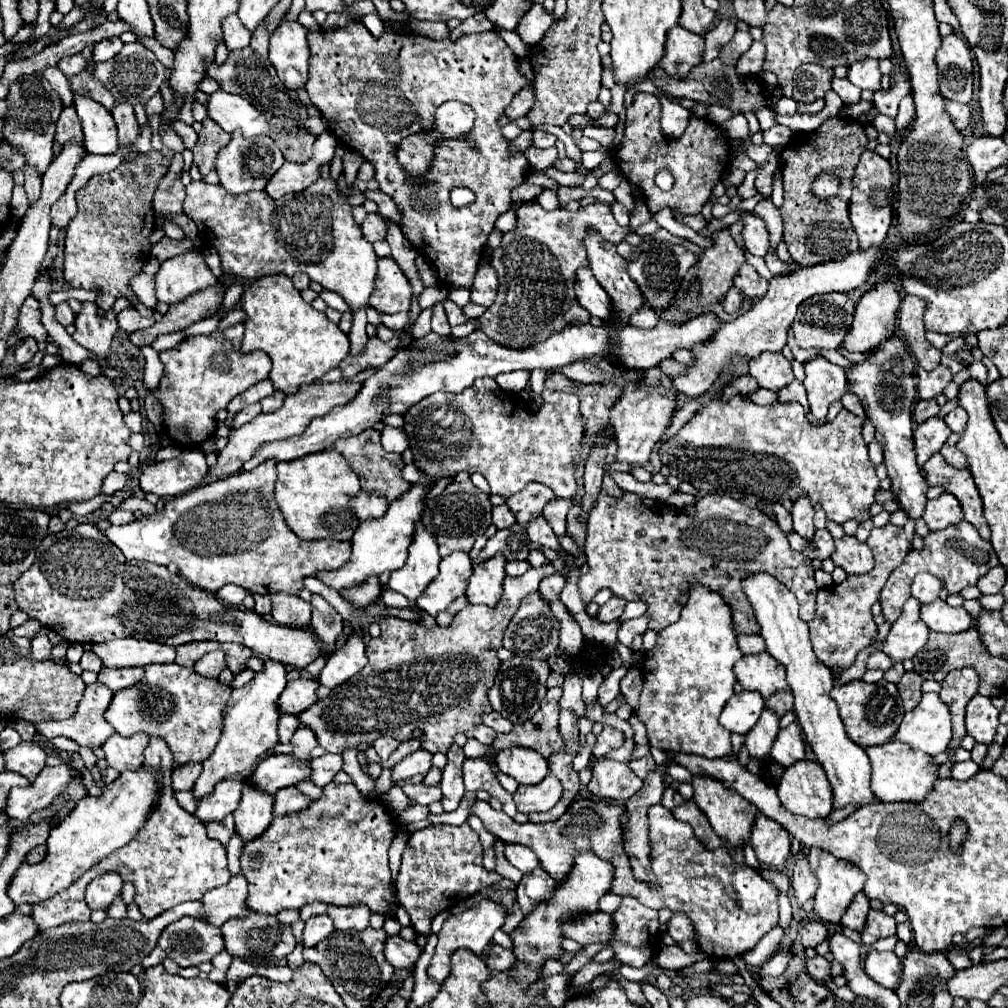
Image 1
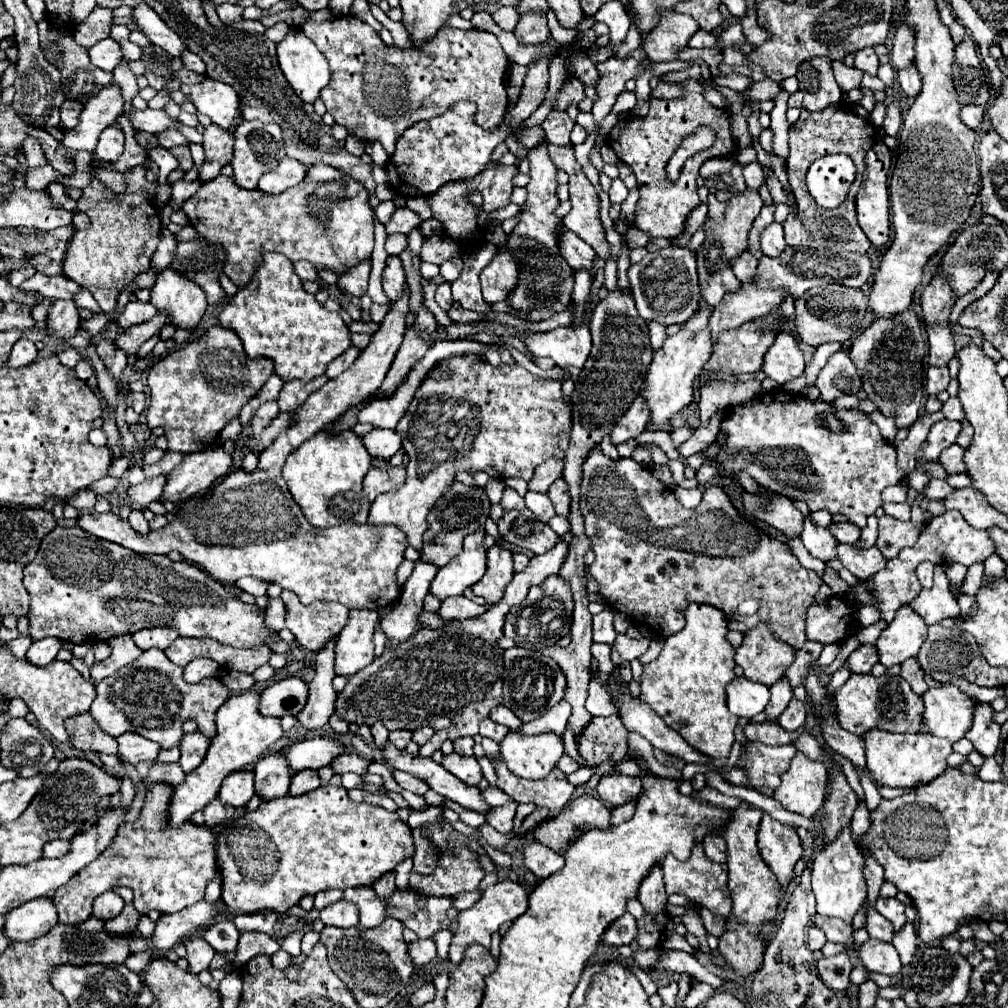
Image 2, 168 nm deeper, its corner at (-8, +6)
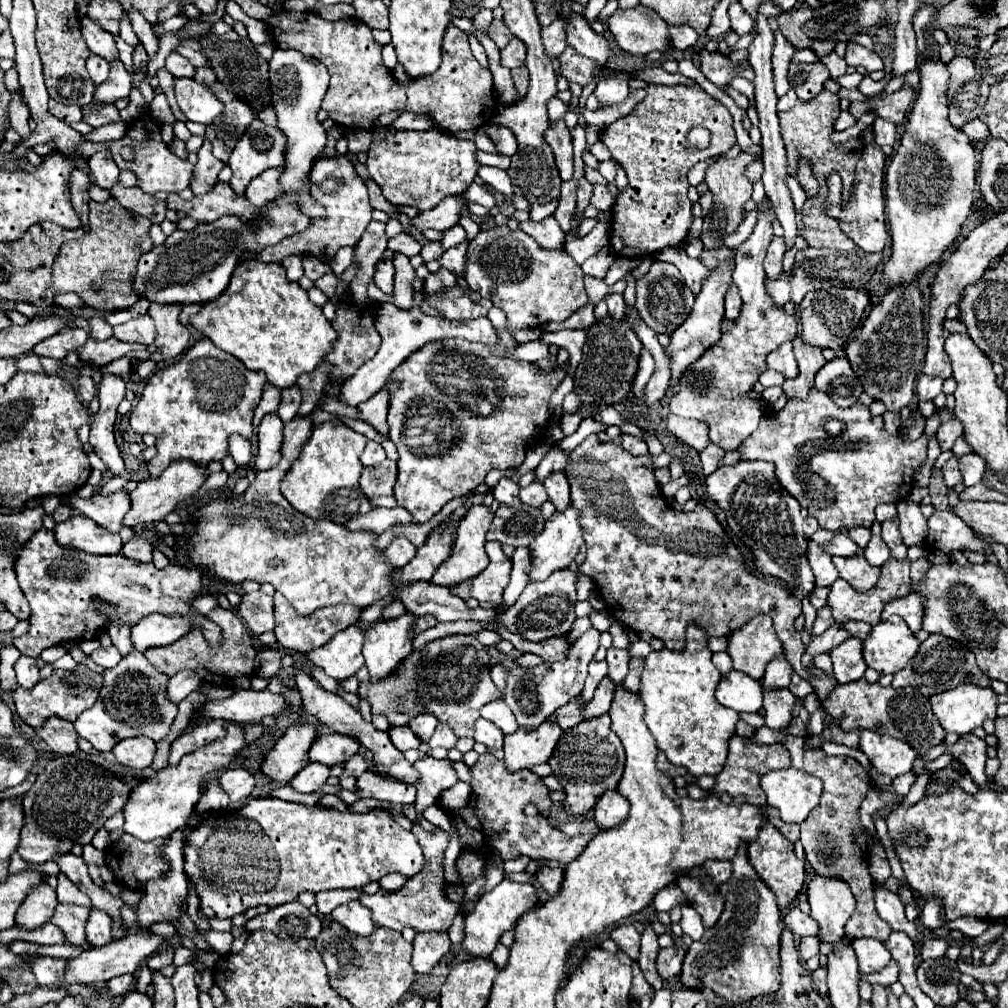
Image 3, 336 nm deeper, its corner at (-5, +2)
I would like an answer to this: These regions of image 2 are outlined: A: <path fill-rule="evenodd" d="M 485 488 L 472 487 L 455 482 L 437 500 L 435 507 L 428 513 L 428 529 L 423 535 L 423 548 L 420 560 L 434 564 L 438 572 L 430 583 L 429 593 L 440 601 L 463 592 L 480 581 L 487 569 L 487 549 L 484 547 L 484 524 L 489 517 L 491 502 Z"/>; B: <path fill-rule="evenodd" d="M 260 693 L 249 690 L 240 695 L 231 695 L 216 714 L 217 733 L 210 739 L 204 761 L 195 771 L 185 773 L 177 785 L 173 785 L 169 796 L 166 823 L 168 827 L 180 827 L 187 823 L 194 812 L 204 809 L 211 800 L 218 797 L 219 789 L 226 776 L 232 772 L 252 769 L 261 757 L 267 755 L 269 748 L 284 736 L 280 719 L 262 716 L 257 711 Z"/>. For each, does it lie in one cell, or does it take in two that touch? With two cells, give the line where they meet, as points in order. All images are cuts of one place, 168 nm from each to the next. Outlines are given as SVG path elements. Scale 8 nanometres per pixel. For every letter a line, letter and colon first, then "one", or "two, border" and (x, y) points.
A: two, border (483, 529), (477, 528), (470, 532), (462, 540), (459, 552), (439, 569)
B: one

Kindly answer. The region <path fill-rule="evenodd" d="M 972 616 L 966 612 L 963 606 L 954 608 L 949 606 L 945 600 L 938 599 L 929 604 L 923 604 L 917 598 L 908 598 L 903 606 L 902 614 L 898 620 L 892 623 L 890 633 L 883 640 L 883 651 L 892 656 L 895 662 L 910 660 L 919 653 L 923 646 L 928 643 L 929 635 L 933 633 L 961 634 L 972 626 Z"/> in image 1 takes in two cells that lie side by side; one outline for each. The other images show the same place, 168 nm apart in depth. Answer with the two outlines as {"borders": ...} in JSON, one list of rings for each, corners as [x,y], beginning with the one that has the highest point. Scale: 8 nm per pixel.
{"borders":[[[[908,598],[903,606],[902,614],[892,623],[890,633],[883,640],[883,651],[892,656],[895,662],[910,660],[928,643],[932,633],[920,617],[923,602],[917,598]]],[[[941,599],[923,604],[920,617],[929,630],[942,634],[961,634],[970,629],[973,619],[963,606],[954,608]]]]}

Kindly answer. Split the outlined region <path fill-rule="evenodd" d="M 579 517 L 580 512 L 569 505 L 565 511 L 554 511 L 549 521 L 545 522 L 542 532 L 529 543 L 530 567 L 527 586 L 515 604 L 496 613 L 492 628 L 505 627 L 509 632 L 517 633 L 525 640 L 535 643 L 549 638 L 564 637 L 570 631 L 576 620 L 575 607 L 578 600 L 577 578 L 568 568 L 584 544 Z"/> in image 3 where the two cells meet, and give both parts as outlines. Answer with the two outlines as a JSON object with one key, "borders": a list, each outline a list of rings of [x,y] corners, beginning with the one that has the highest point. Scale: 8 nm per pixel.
{"borders":[[[[569,505],[565,511],[554,511],[549,521],[545,522],[542,532],[535,536],[532,543],[529,543],[530,567],[529,573],[527,573],[528,583],[547,580],[552,572],[569,568],[569,564],[575,560],[584,544],[579,517],[580,512],[572,508],[572,505]]],[[[564,570],[552,572],[549,579],[538,583],[527,583],[517,602],[510,608],[502,609],[496,613],[492,621],[492,628],[505,627],[509,632],[517,633],[525,640],[539,642],[549,638],[564,637],[570,631],[576,620],[575,607],[578,603],[576,596],[577,578],[574,572]]]]}

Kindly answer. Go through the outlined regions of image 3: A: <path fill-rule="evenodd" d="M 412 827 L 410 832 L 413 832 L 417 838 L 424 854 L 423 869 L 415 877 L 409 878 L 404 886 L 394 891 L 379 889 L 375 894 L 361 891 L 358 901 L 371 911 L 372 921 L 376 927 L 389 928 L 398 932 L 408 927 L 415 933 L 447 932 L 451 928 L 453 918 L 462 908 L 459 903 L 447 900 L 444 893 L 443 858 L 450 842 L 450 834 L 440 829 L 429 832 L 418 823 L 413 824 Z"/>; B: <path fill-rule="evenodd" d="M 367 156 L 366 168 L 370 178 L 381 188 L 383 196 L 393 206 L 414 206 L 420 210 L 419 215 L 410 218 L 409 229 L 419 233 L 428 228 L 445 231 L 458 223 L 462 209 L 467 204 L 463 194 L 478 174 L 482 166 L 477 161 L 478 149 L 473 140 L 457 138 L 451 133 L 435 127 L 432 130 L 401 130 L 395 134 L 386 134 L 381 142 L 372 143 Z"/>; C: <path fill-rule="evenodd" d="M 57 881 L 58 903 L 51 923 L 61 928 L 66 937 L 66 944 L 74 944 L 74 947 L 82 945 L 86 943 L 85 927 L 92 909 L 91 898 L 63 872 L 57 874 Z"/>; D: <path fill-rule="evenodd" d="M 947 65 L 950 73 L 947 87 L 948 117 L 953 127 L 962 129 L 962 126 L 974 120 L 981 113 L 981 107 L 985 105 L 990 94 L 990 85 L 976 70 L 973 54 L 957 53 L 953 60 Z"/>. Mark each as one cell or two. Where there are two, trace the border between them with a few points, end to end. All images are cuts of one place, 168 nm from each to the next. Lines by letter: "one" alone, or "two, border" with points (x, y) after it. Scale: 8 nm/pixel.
A: one
B: two, border (462, 196), (459, 194), (446, 195), (432, 208), (421, 211)
C: two, border (58, 903), (78, 904), (89, 909)
D: one

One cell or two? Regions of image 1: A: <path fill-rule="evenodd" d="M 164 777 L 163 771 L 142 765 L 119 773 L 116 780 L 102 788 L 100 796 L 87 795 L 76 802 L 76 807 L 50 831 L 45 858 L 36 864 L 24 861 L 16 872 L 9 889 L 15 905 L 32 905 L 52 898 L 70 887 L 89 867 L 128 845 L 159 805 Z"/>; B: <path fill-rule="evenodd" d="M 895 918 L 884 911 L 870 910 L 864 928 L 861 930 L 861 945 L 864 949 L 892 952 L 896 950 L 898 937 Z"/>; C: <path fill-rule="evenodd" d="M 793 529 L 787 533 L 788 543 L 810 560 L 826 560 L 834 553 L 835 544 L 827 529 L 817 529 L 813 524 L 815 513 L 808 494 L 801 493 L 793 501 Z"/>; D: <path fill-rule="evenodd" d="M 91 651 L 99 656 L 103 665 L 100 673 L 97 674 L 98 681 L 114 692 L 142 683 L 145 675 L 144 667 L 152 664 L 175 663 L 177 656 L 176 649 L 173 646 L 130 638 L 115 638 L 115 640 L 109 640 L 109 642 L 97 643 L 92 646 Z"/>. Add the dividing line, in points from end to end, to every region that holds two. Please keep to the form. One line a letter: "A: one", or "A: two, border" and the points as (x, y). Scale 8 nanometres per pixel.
A: one
B: two, border (894, 936), (881, 937), (868, 948)
C: two, border (817, 529), (810, 538), (804, 538), (793, 530)
D: two, border (103, 667), (126, 668), (136, 665), (143, 667)

